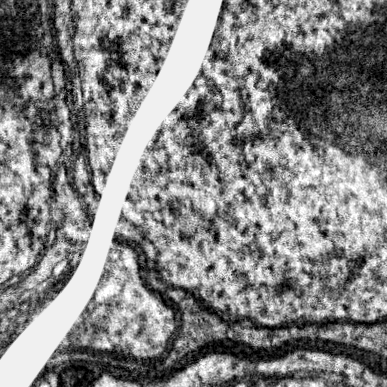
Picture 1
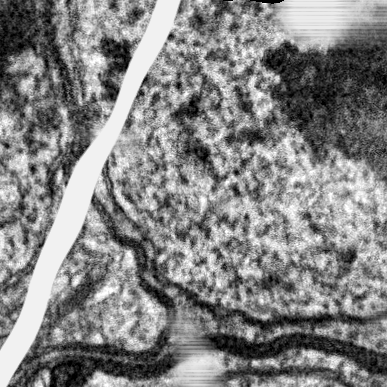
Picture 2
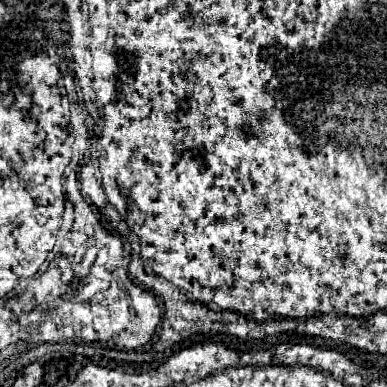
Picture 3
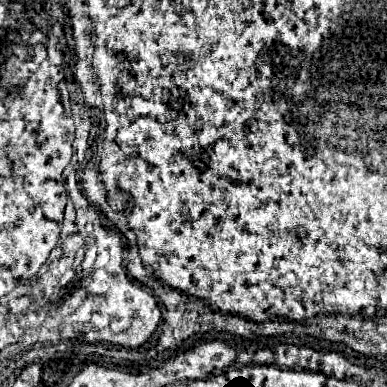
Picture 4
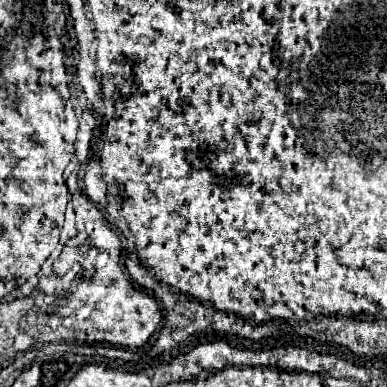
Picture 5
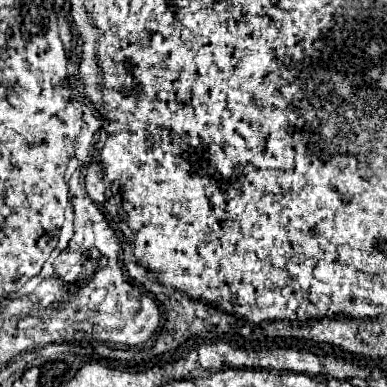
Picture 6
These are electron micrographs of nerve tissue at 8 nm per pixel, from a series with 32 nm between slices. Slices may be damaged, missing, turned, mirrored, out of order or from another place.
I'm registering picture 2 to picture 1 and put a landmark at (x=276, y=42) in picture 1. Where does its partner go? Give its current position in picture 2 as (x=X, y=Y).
(x=279, y=44)

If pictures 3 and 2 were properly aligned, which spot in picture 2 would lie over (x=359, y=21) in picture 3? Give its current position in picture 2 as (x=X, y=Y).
(x=369, y=27)

